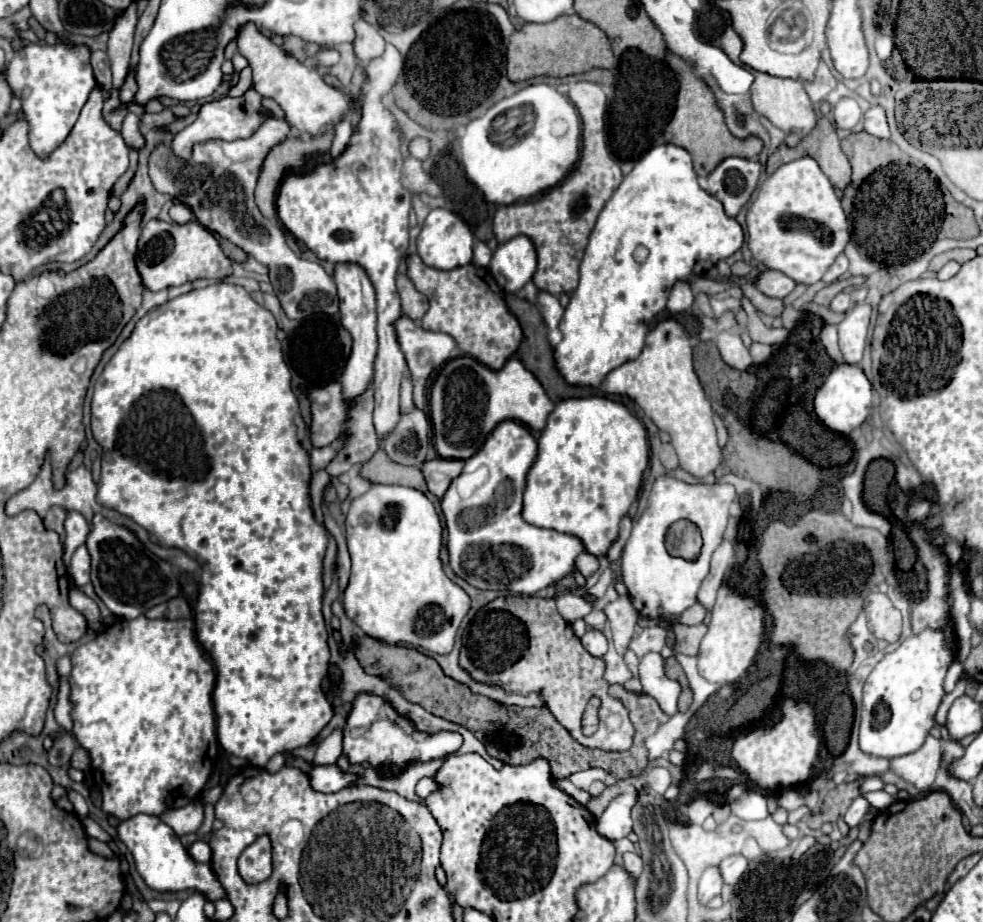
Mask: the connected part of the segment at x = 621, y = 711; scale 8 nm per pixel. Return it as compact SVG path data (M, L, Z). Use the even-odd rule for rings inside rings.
M510 595L490 601L470 623L468 637L460 649L460 667L466 669L474 681L498 685L508 693L540 693L558 723L564 725L584 747L626 751L632 745L634 727L628 719L626 707L608 695L610 683L604 679L604 659L586 653L572 627L556 611L554 599ZM592 695L602 701L598 715L600 729L586 737L582 735L580 719Z

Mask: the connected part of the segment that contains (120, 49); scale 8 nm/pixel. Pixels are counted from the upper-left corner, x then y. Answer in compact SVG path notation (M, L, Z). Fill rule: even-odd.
M130 3L130 7L118 17L118 25L110 31L108 41L108 57L110 57L110 69L112 69L112 87L118 91L130 71L130 53L132 53L132 39L134 39L134 27L136 27L138 15L136 5Z

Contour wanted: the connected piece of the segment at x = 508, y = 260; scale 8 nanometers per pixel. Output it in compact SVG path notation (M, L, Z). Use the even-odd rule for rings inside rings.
M516 235L494 251L488 269L506 293L516 293L532 279L536 261L532 239L526 235Z

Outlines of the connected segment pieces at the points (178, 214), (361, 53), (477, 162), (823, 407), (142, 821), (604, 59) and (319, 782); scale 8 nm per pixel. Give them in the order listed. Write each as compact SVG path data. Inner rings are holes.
M182 203L172 205L172 209L170 209L170 217L172 217L172 221L178 223L178 225L184 225L184 223L188 223L188 221L194 219L192 211L190 211L186 205L182 205Z
M360 19L356 23L356 43L354 43L356 57L362 63L368 63L368 61L380 57L384 53L384 47L386 47L386 41L378 33L378 29L374 25L370 25L368 21Z
M538 83L502 99L466 125L460 137L462 165L488 201L510 205L558 185L578 161L580 137L582 123L574 105L554 87Z
M842 363L834 367L814 397L814 411L822 419L822 423L846 435L866 421L870 409L872 409L872 385L864 371L860 369L860 365L852 363Z
M134 815L126 821L122 821L116 829L118 839L128 847L128 851L134 857L136 871L144 879L144 883L160 893L176 893L184 889L194 889L202 893L208 901L226 899L226 891L222 883L218 881L216 873L212 871L210 863L198 863L190 857L188 849L180 843L178 835L160 819L154 815Z
M576 13L562 15L550 23L526 23L510 37L506 59L510 81L526 81L538 75L566 77L594 67L614 69L618 65L606 33Z
M336 763L332 765L316 765L310 773L310 783L314 789L322 793L336 793L358 779L354 773L344 773Z

